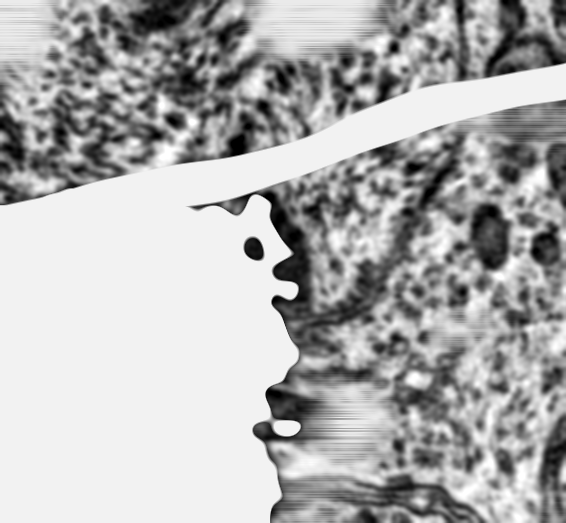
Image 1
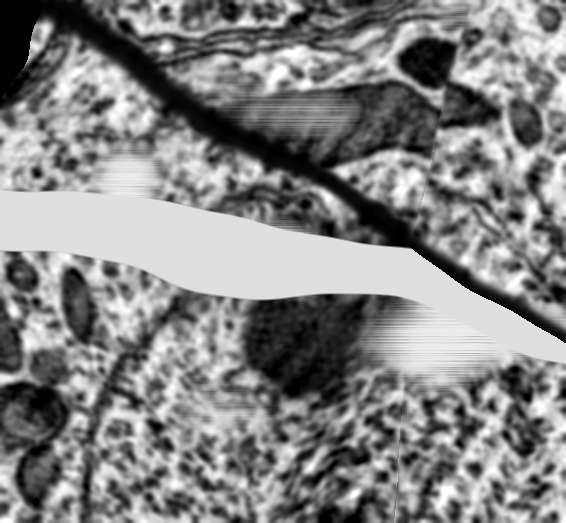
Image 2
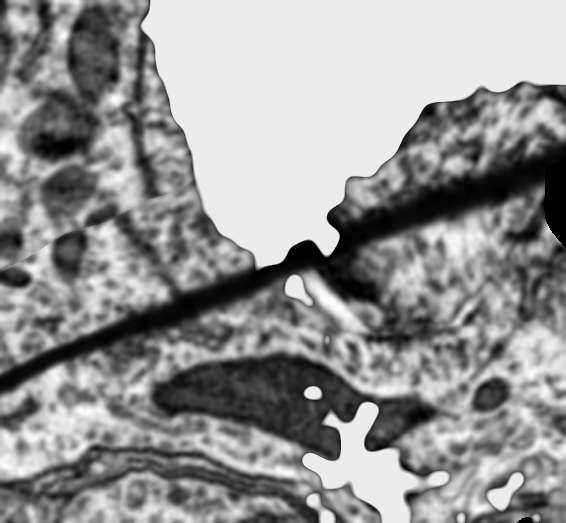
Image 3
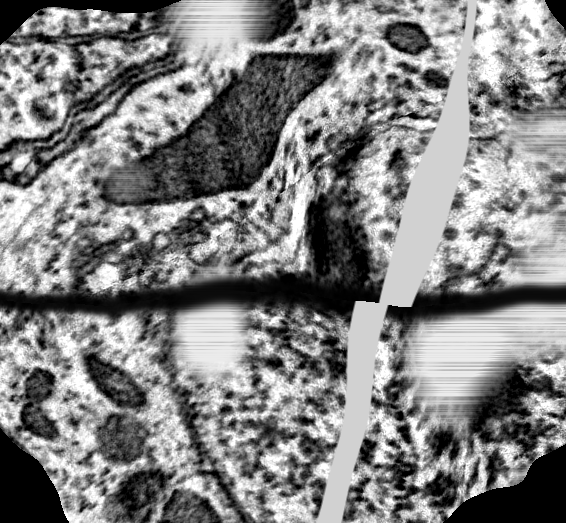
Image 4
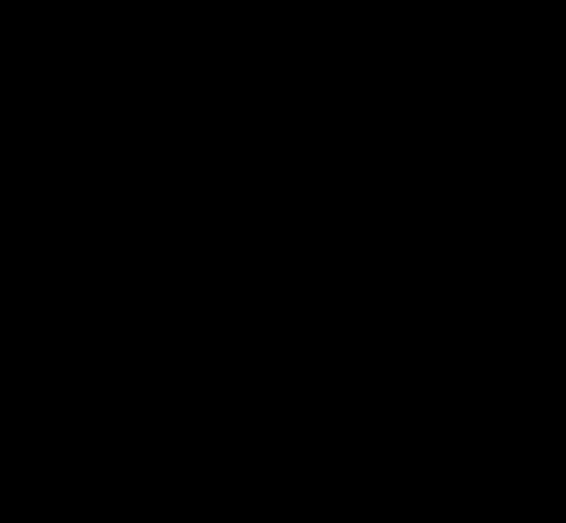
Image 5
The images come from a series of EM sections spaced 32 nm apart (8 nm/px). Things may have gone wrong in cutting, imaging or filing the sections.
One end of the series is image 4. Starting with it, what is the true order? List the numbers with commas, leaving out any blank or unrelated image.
4, 3, 2, 1

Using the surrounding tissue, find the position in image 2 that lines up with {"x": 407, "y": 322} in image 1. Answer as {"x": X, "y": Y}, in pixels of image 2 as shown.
{"x": 196, "y": 177}

